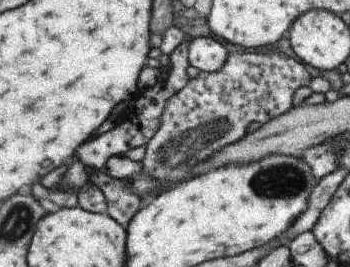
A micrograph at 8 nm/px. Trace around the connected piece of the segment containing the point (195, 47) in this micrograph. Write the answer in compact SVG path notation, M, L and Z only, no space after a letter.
M193 38L187 46L189 65L199 71L216 72L224 66L228 52L214 38Z

